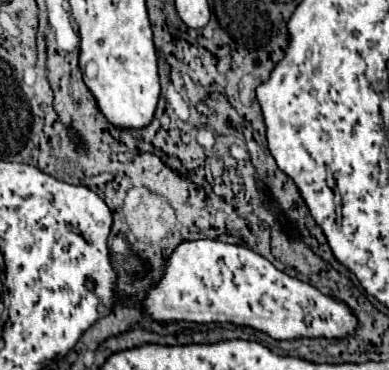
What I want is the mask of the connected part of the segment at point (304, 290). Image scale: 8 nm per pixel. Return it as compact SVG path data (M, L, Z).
M184 240L180 242L174 252L166 260L164 276L154 282L146 298L142 300L144 312L158 324L172 324L172 322L196 322L196 324L210 324L210 322L230 322L238 326L250 326L260 332L270 334L276 340L300 340L300 338L346 338L356 332L358 318L348 308L346 302L326 296L316 290L312 284L292 278L274 264L270 264L264 256L252 252L246 246L224 244L220 240Z

